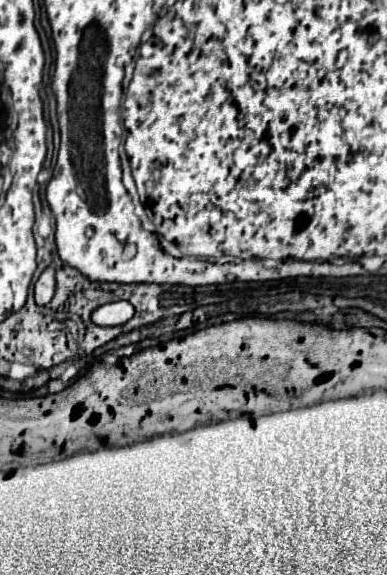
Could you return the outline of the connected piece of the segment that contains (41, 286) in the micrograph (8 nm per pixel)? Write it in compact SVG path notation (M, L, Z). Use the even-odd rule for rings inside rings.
M54 265L46 267L42 271L42 275L38 277L36 285L34 285L34 297L36 297L36 303L38 305L46 305L50 303L50 299L54 297L54 291L56 291L56 279L54 279Z

